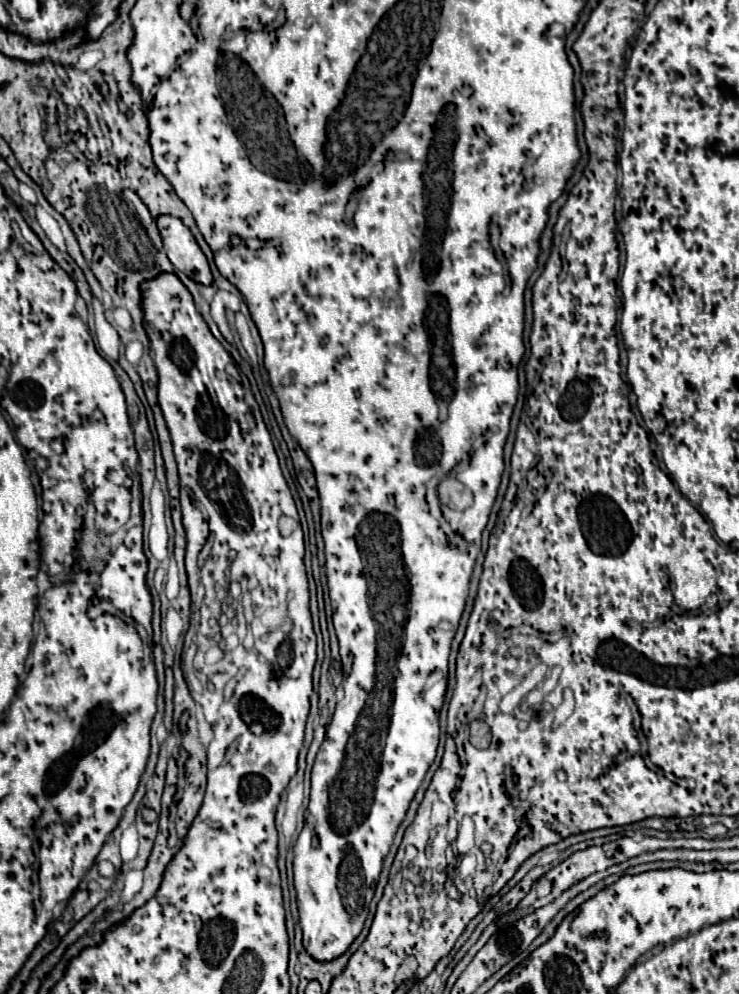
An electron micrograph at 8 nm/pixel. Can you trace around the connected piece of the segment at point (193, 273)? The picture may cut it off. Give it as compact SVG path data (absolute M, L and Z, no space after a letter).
M159 215L157 227L169 261L179 271L183 271L189 279L203 285L211 285L213 277L211 277L207 257L203 255L191 231L181 223L181 219L173 215Z

